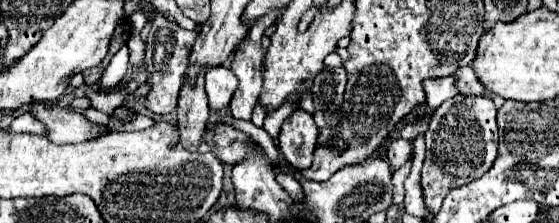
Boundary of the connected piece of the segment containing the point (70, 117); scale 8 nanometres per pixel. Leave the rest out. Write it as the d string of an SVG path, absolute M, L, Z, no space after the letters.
M32 104L32 110L34 110L32 114L48 126L48 138L56 144L88 142L108 132L108 130L96 130L96 126L78 110L44 106L44 104Z

